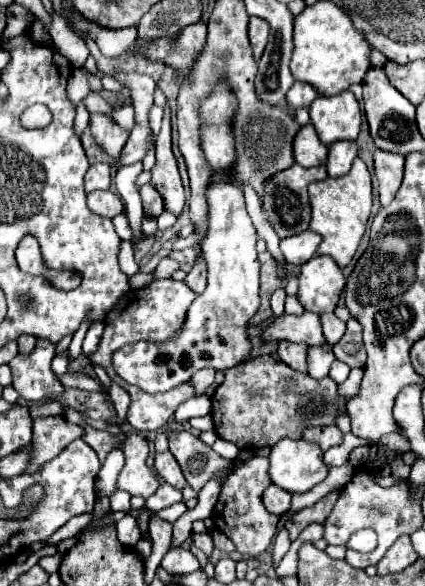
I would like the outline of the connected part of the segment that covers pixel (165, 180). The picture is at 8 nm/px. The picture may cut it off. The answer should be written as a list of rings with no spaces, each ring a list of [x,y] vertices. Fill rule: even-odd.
[[[165,107],[163,127],[161,133],[155,137],[155,165],[151,169],[151,185],[159,191],[163,199],[163,209],[173,213],[175,217],[181,215],[185,193],[177,169],[177,161],[171,151],[171,125],[169,125],[169,107]]]

